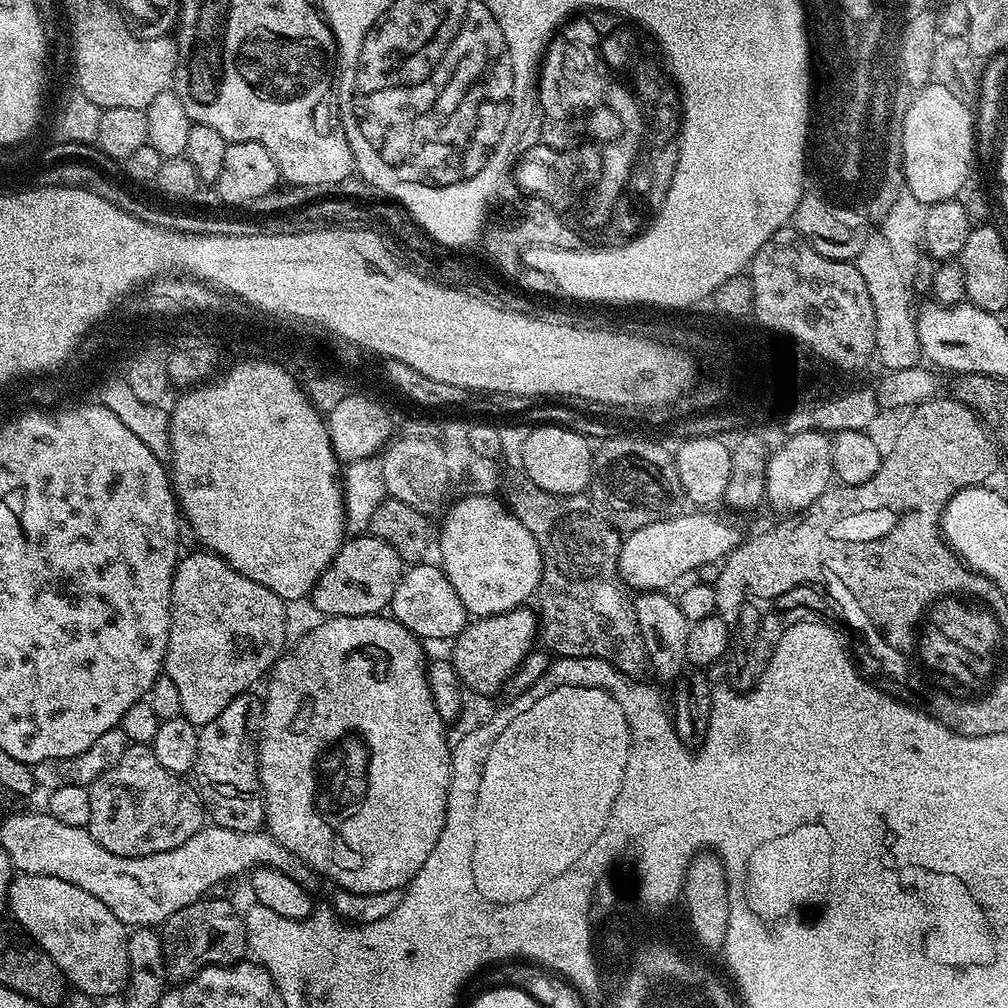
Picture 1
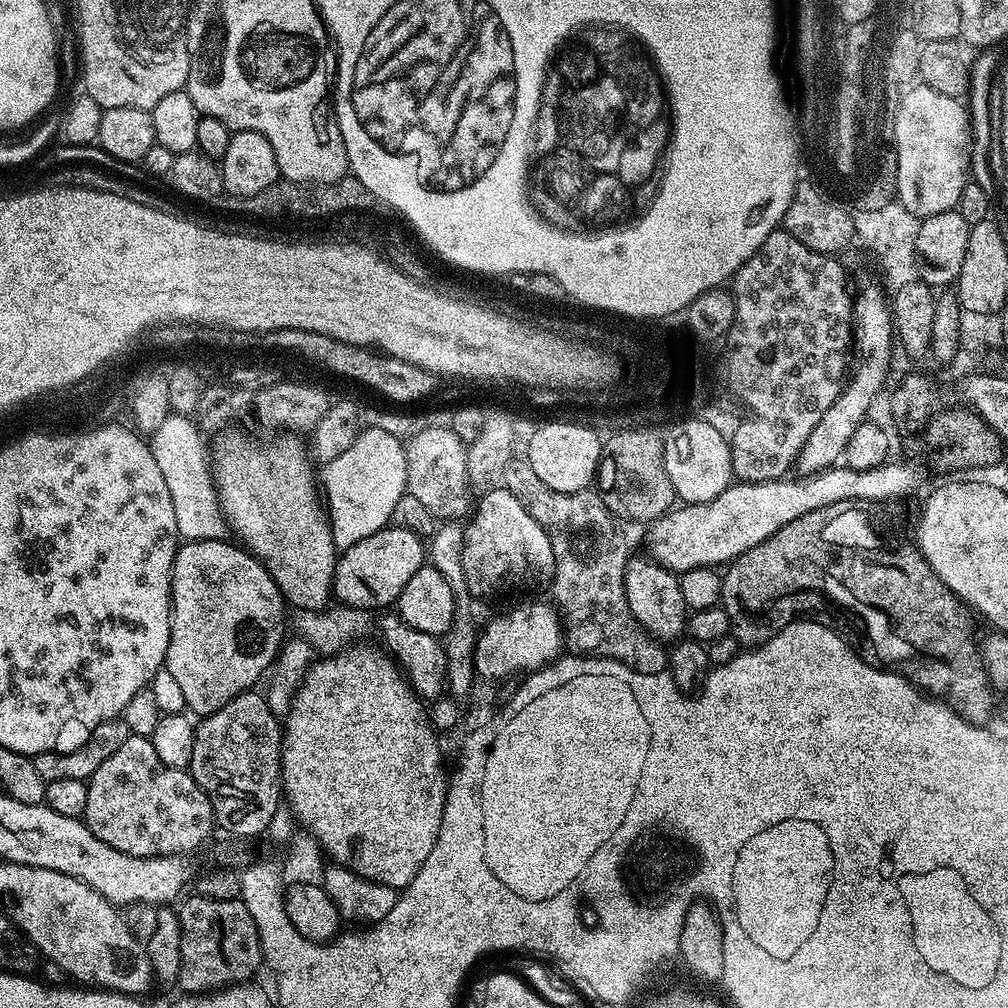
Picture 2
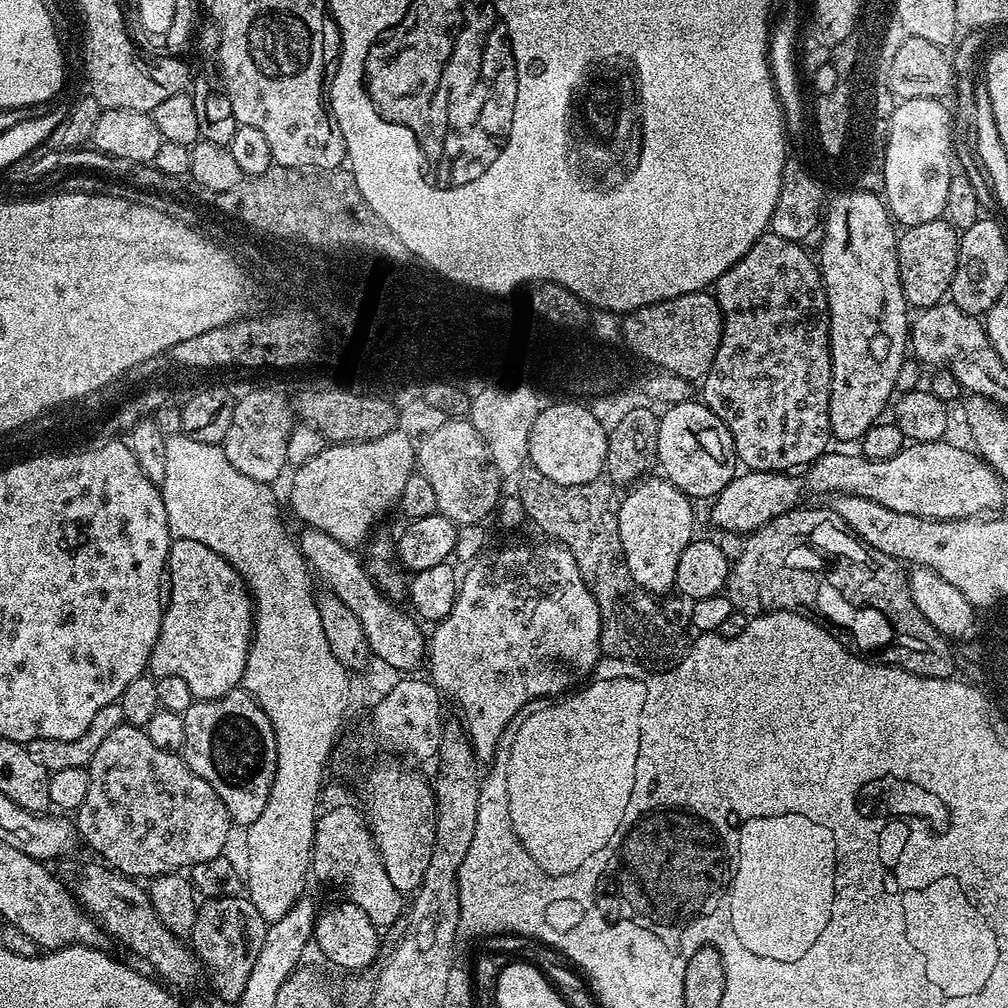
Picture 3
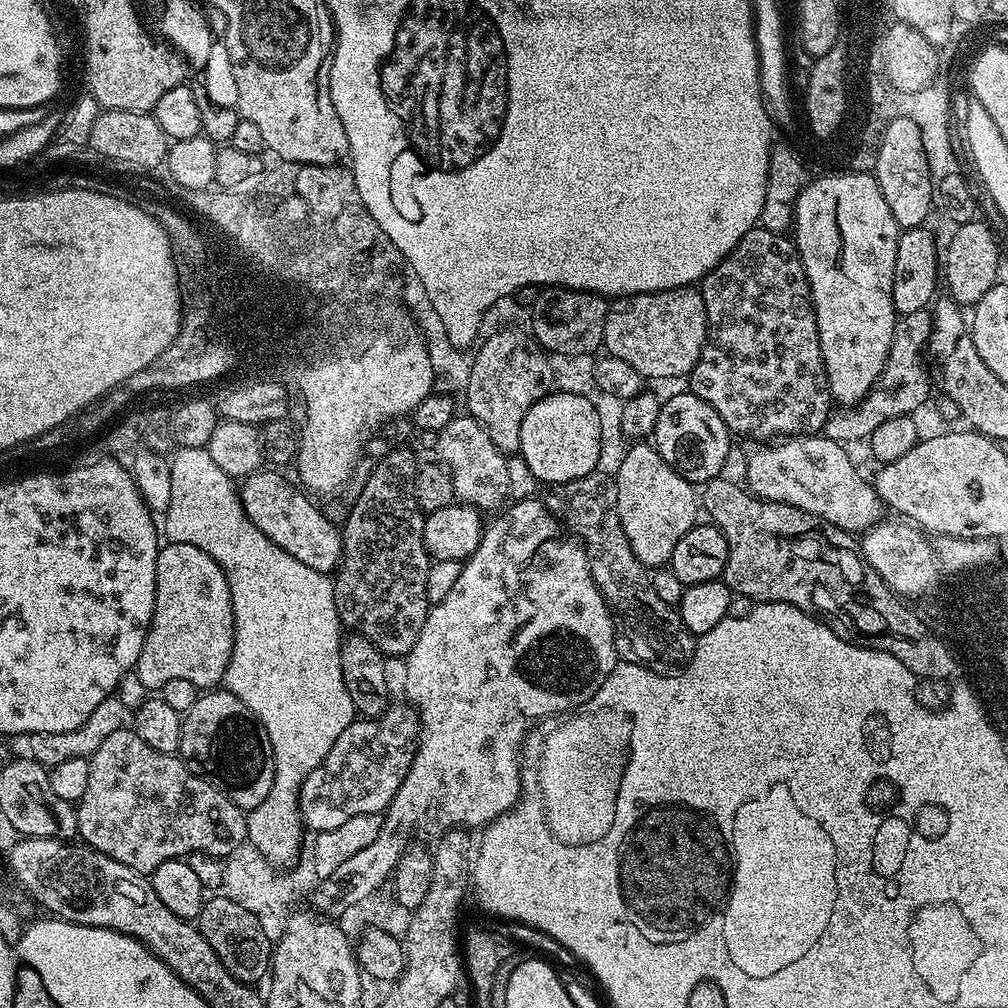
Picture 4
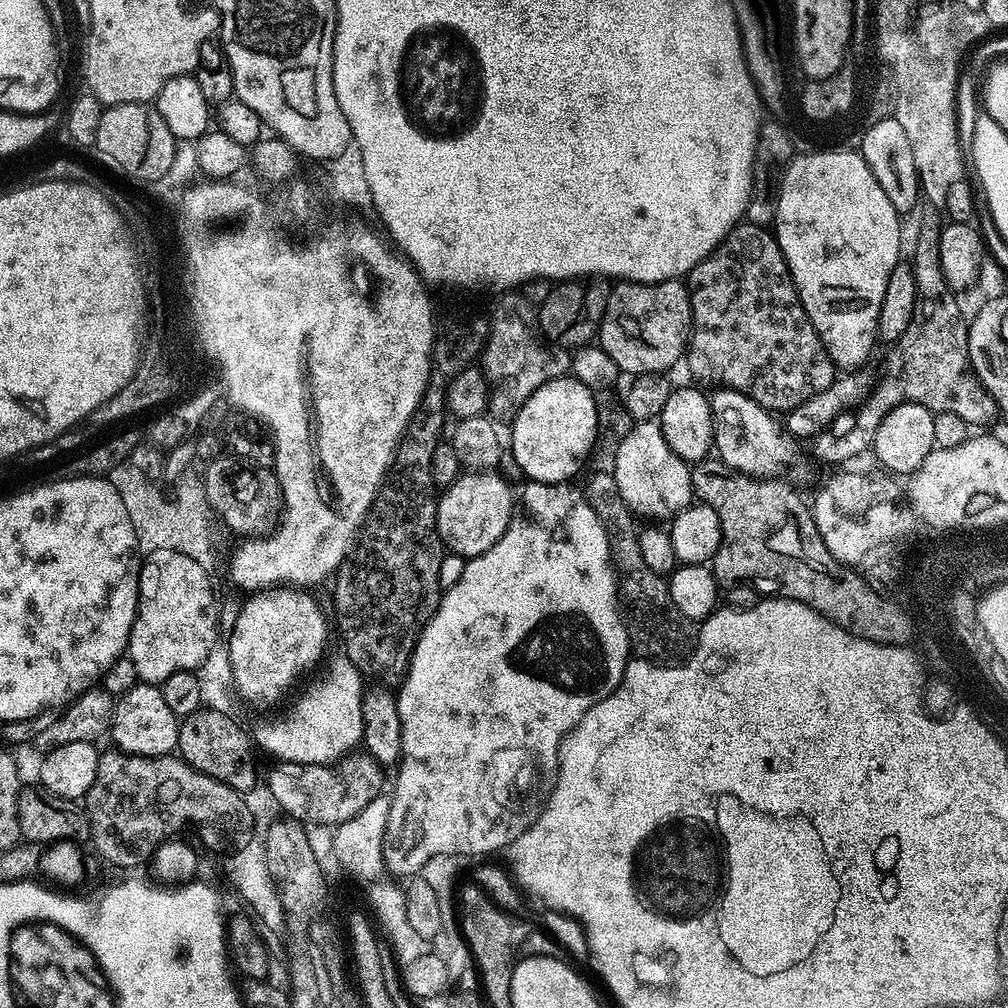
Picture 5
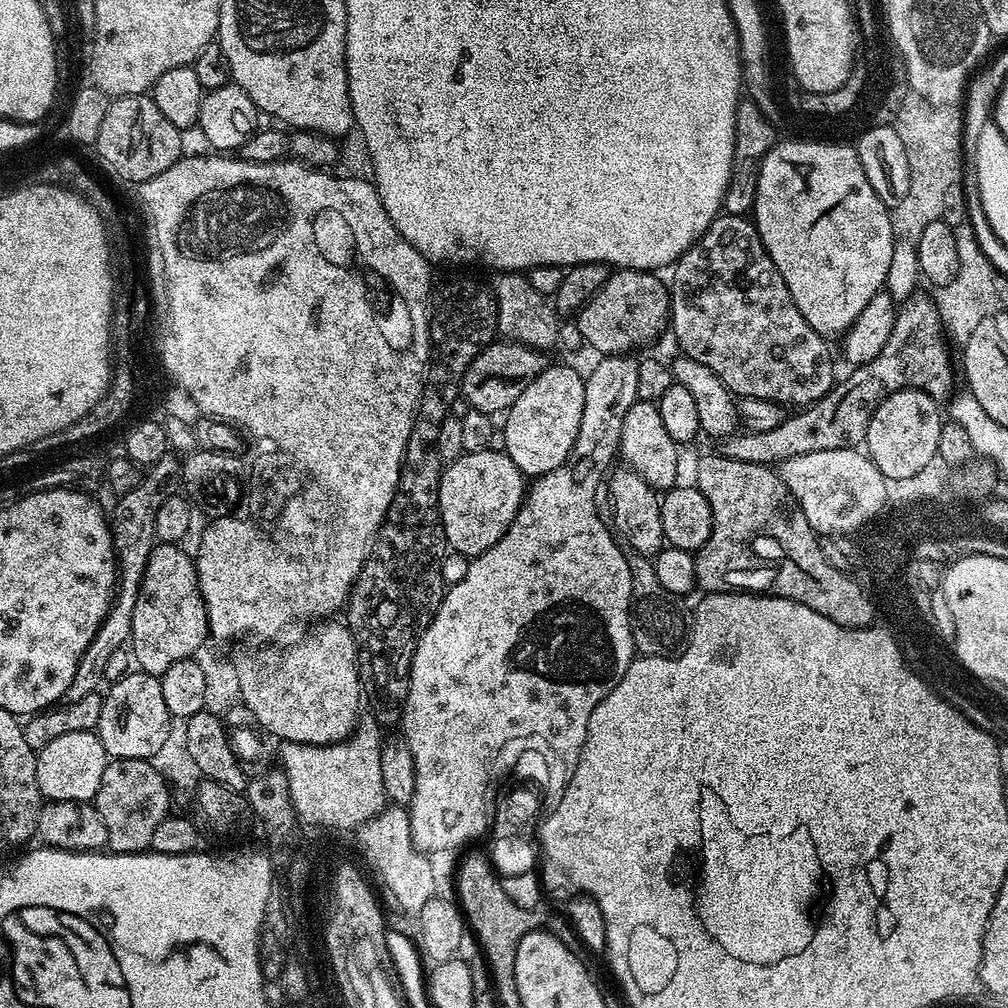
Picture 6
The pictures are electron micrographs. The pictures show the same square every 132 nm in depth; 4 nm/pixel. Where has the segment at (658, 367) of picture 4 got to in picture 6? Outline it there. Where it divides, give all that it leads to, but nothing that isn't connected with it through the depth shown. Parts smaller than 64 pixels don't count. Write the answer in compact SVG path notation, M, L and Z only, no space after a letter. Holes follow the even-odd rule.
M621 268L613 271L607 282L590 298L590 302L581 308L575 317L575 322L580 330L581 338L585 345L593 348L596 354L628 354L639 344L648 344L660 331L667 329L670 324L672 310L672 297L667 283L659 280L655 271L639 272L633 268Z

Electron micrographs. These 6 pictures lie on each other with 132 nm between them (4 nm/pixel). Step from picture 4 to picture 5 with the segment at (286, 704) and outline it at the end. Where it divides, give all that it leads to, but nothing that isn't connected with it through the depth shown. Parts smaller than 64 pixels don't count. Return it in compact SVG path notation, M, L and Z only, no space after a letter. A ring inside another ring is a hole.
M337 654L329 662L324 677L314 681L297 698L296 705L285 716L280 716L277 720L262 721L256 732L254 728L255 743L288 766L335 765L349 749L357 747L364 739L360 680L362 681L362 673L352 665L350 658Z

